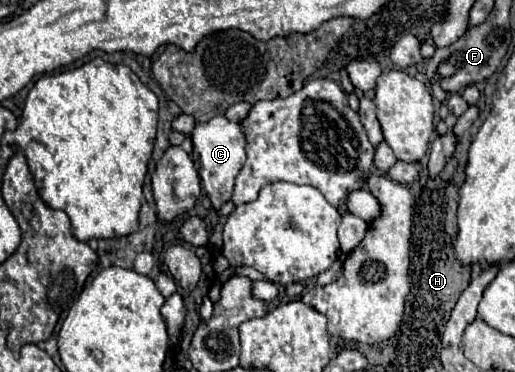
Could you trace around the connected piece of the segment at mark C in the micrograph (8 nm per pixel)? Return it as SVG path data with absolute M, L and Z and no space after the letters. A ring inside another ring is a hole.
M219 115L207 123L199 123L195 127L191 139L193 139L193 161L197 163L201 183L205 187L213 207L219 209L223 203L227 203L231 199L235 177L245 163L245 135L243 135L239 123L233 123L227 117Z

